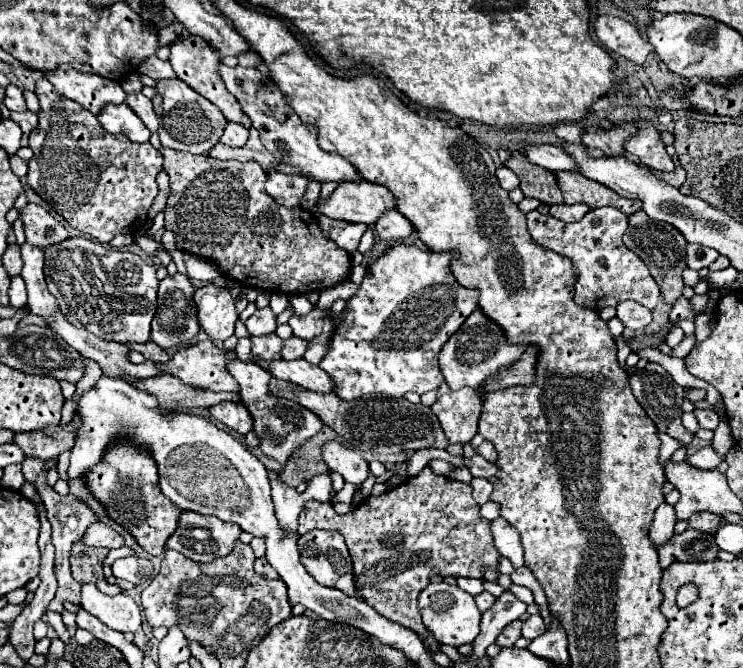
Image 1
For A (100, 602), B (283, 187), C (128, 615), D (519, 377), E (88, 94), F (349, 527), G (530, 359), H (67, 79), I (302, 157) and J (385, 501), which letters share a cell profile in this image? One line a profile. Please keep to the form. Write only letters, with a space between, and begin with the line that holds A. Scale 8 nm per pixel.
A C
B
D G
E H
F J
I

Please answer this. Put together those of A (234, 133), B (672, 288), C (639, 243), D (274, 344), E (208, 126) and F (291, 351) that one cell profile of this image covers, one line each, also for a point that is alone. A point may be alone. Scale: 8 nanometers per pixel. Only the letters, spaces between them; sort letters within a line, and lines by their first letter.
A
B C
D
E
F

